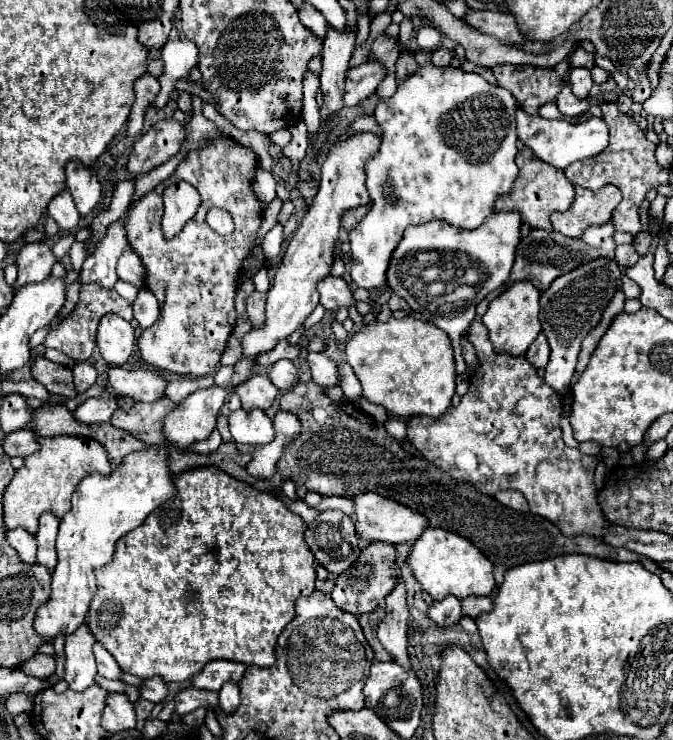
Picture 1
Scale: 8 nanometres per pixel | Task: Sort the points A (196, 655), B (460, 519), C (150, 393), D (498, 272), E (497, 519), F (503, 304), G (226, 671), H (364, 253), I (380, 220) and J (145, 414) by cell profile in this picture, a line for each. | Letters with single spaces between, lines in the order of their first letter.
A
B E
C
D
F
G
H I
J

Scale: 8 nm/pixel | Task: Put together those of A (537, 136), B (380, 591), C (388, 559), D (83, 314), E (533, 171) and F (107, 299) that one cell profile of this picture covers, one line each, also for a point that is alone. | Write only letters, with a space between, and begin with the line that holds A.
A
B C
D F
E

